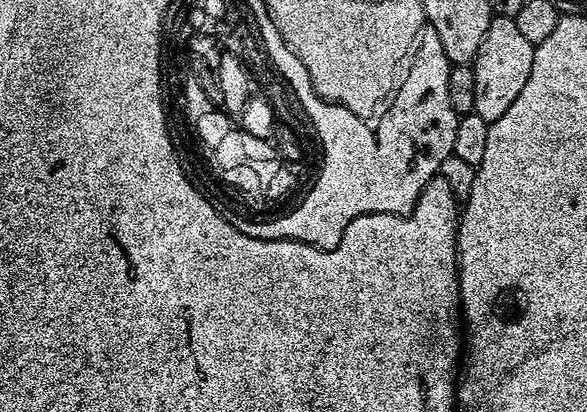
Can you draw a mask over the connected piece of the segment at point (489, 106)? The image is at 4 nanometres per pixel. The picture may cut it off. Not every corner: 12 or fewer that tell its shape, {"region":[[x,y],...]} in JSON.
{"region":[[494,16],[471,61],[473,112],[503,118],[519,98],[535,45]]}

